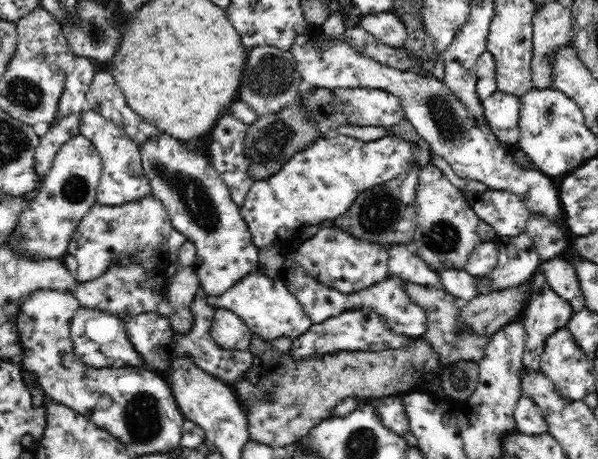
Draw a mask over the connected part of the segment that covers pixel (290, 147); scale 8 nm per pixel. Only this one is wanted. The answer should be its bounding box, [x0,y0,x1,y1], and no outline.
[240,45,327,181]

